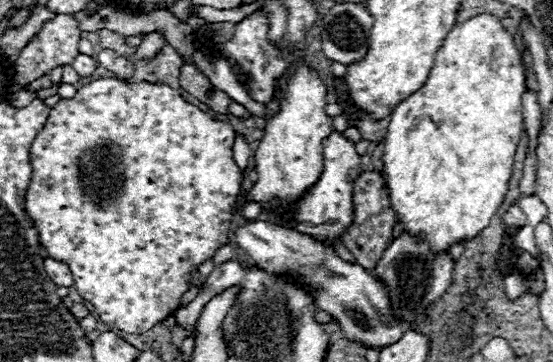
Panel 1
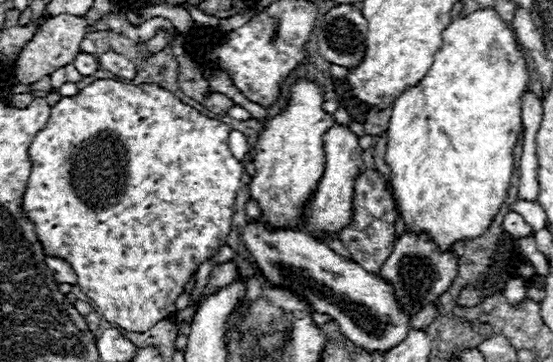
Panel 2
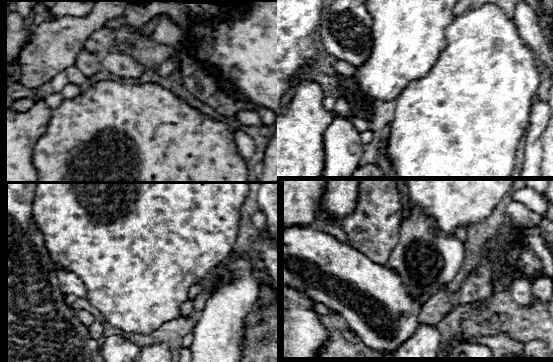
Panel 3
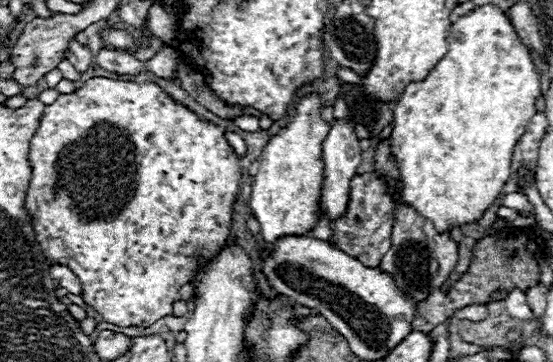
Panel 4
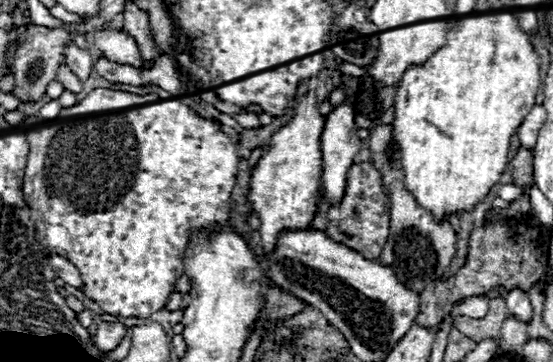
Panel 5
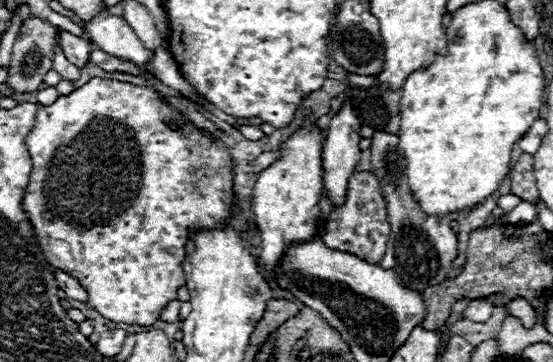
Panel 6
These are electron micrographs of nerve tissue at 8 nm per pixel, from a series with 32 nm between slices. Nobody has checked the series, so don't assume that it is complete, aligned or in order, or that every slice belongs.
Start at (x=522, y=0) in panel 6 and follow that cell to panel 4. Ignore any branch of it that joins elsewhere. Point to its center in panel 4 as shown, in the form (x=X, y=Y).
(x=520, y=15)

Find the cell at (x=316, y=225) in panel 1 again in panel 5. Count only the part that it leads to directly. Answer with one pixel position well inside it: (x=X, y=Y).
(x=340, y=144)

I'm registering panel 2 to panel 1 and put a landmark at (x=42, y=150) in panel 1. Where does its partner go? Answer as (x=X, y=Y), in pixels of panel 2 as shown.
(x=43, y=148)

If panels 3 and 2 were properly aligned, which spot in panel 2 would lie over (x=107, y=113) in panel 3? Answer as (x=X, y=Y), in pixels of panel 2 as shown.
(x=104, y=110)

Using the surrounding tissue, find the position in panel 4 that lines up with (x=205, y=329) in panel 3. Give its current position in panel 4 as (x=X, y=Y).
(x=200, y=327)

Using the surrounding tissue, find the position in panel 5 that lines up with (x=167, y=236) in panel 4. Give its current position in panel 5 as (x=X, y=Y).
(x=165, y=225)

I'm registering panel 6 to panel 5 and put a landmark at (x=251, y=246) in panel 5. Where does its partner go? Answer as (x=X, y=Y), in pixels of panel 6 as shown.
(x=253, y=255)

